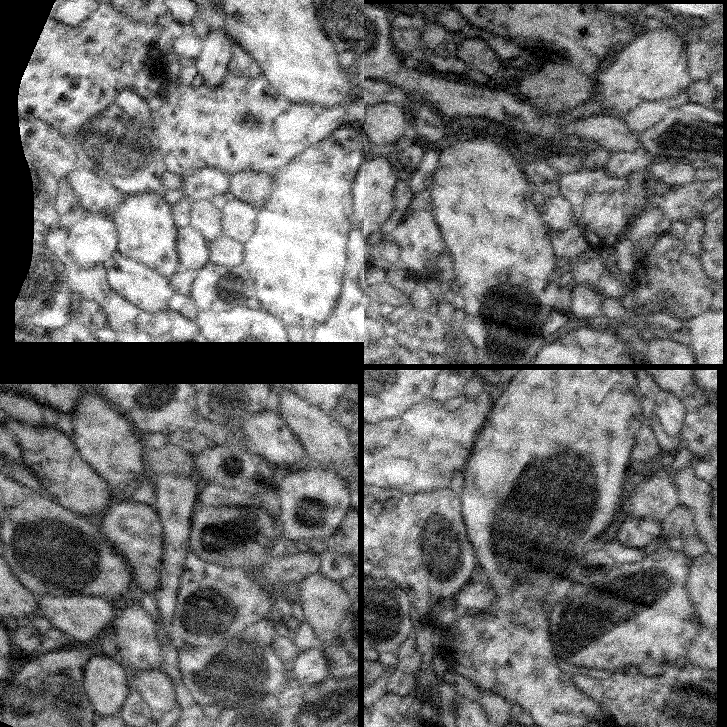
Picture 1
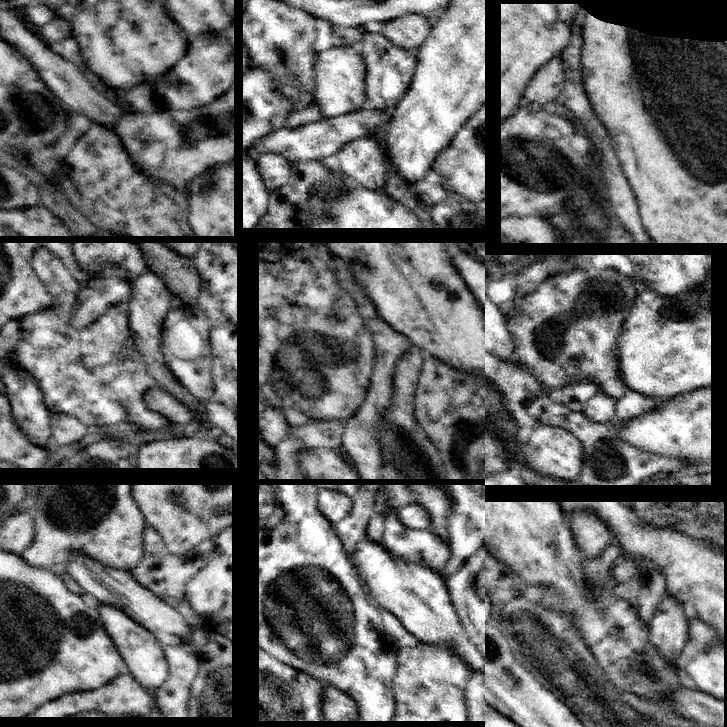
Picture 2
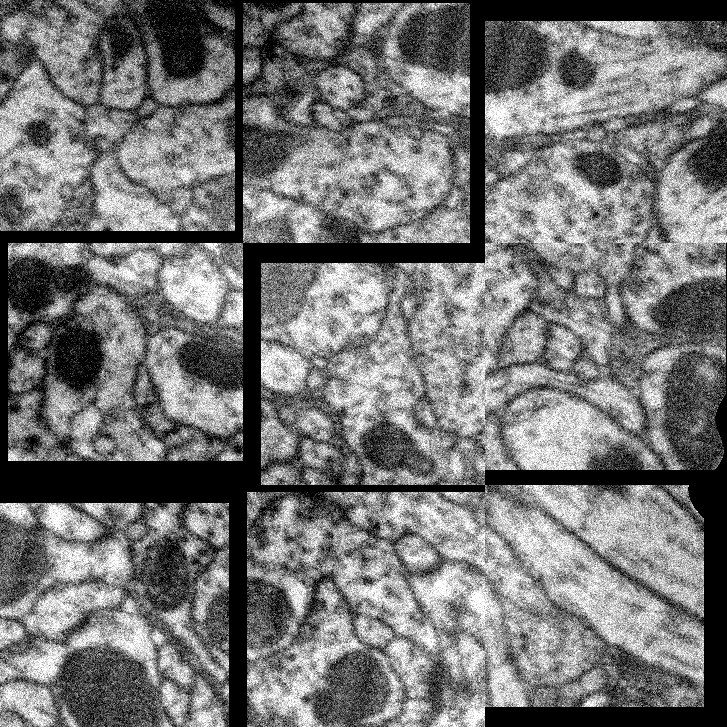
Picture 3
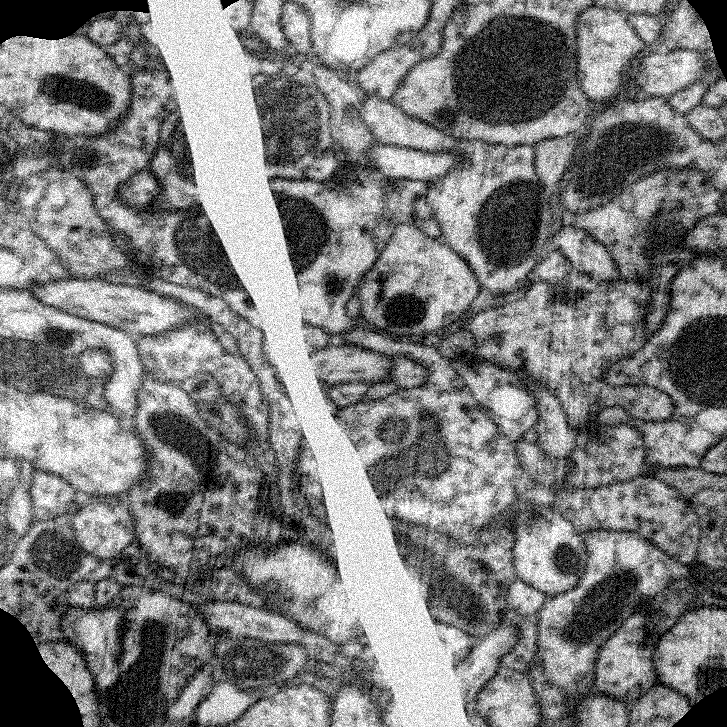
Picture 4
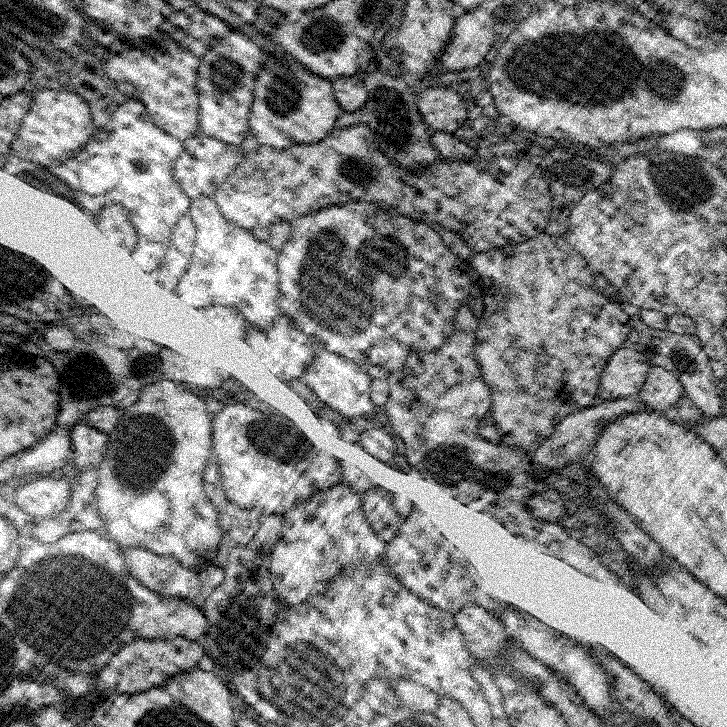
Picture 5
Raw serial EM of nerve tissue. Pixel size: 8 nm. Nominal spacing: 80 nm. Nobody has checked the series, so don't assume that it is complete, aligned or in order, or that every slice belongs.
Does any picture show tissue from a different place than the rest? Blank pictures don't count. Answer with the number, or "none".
1

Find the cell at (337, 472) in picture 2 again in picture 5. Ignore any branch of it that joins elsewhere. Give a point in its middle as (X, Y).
(339, 384)

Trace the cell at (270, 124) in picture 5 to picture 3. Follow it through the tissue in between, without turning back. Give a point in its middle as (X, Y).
(190, 62)

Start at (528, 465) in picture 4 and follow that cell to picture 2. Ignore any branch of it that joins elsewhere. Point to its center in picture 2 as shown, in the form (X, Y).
(181, 273)

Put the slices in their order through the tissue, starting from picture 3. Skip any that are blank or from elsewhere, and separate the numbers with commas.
3, 5, 4, 2

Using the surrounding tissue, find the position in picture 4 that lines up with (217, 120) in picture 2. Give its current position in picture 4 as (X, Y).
(593, 619)

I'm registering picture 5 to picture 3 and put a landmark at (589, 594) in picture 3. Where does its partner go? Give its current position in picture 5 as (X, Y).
(704, 640)

